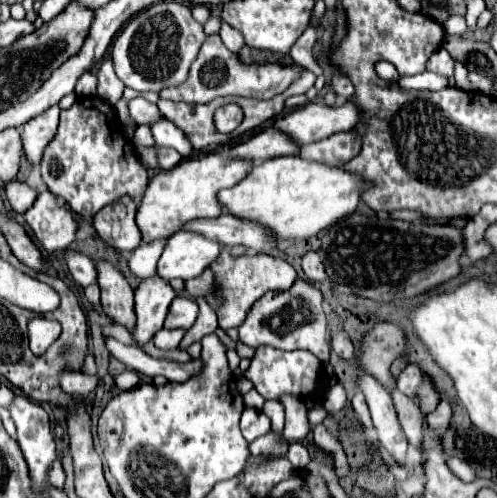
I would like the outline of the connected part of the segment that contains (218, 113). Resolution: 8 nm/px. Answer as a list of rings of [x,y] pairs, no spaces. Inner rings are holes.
[[[226,105],[226,107],[218,108],[214,113],[214,123],[220,133],[230,133],[234,131],[240,123],[242,123],[242,115],[240,115],[240,107],[236,105]]]

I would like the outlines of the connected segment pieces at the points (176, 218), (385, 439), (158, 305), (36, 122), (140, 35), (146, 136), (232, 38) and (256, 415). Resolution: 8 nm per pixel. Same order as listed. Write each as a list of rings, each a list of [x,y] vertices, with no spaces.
[[[210,153],[186,159],[170,171],[158,171],[148,183],[136,215],[138,229],[142,231],[142,241],[152,243],[158,239],[170,239],[188,221],[214,219],[224,215],[224,205],[218,199],[218,191],[240,183],[252,167],[254,163],[250,159],[230,157],[226,153]]]
[[[362,373],[358,377],[356,385],[364,393],[366,403],[370,407],[372,423],[378,431],[380,447],[384,447],[396,459],[396,463],[404,465],[404,455],[406,455],[406,449],[408,449],[408,441],[406,441],[406,435],[404,435],[404,431],[398,423],[390,391],[378,379],[374,379],[368,373]]]
[[[156,277],[156,279],[144,279],[136,293],[136,325],[132,327],[132,337],[136,345],[148,343],[160,329],[164,329],[164,319],[168,315],[168,307],[172,299],[176,297],[174,289],[168,281]]]
[[[50,107],[42,115],[22,125],[22,147],[30,165],[38,165],[42,161],[44,149],[54,139],[58,127],[58,113],[58,107]]]
[[[160,1],[136,13],[116,35],[112,61],[118,79],[136,91],[160,91],[164,85],[182,85],[192,61],[204,43],[202,25],[192,17],[190,7],[180,1]]]
[[[139,125],[136,128],[133,142],[138,145],[144,145],[144,147],[155,145],[150,127],[148,125]]]
[[[222,19],[222,23],[220,23],[220,37],[222,37],[222,41],[224,41],[224,45],[230,49],[230,51],[240,51],[242,49],[242,39],[240,39],[240,33],[236,33],[224,19]]]
[[[250,407],[244,409],[242,419],[240,419],[240,427],[242,427],[242,435],[248,443],[252,443],[252,439],[258,439],[258,437],[272,431],[268,417],[262,411],[250,409]]]

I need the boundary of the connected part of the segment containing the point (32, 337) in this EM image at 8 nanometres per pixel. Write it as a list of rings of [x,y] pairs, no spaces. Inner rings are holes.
[[[39,317],[28,323],[29,347],[35,355],[46,352],[48,347],[58,339],[58,323]]]

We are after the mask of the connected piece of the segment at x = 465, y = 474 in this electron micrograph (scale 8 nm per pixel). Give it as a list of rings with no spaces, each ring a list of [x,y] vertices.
[[[452,457],[452,459],[448,459],[448,465],[452,467],[452,471],[454,471],[462,481],[474,481],[474,479],[476,479],[476,471],[474,471],[466,461]]]

